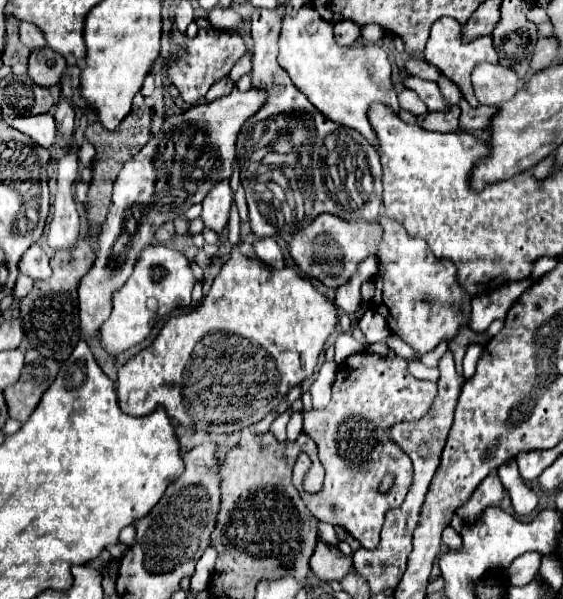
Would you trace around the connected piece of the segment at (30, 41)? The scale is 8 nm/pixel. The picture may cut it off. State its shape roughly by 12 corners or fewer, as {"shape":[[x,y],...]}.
{"shape":[[32,23],[20,25],[20,41],[28,49],[44,47],[44,35]]}

